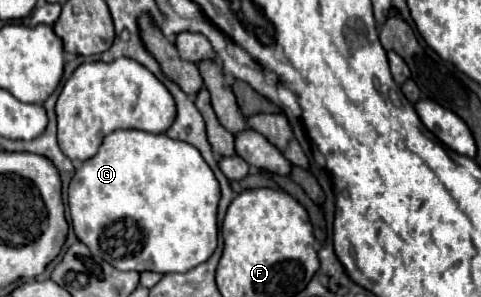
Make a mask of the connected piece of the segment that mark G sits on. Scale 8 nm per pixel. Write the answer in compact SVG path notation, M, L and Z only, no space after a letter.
M115 130L115 132L105 136L99 152L91 160L85 160L75 170L75 174L69 182L67 194L69 194L69 212L71 212L71 224L73 224L75 236L83 244L89 246L89 250L95 258L109 262L117 270L137 270L137 272L151 270L151 272L159 272L159 274L187 272L191 268L195 268L197 264L205 262L217 248L217 204L219 204L219 198L221 198L219 182L215 180L207 162L201 158L199 150L195 146L183 142L183 140L173 140L165 134L151 134L151 132L143 132L143 130Z

